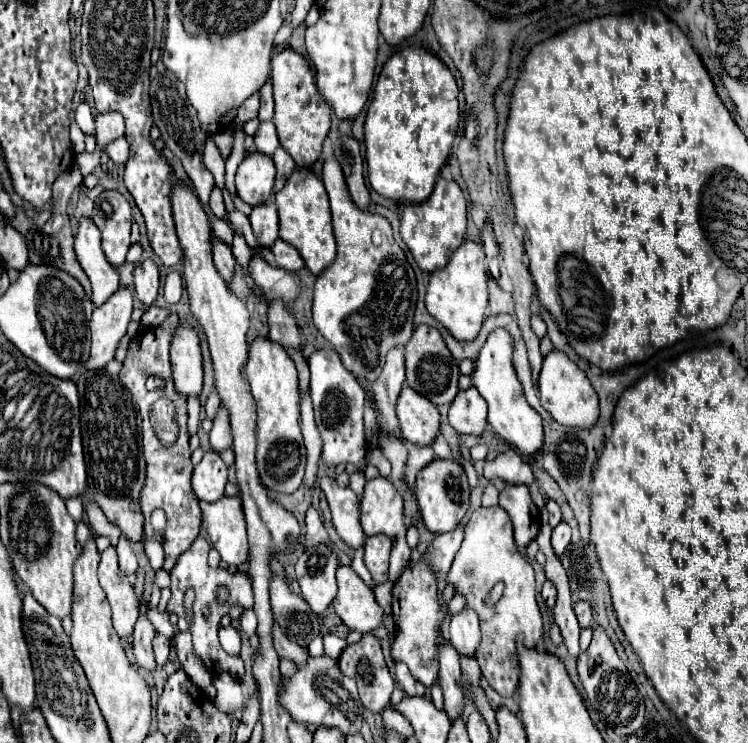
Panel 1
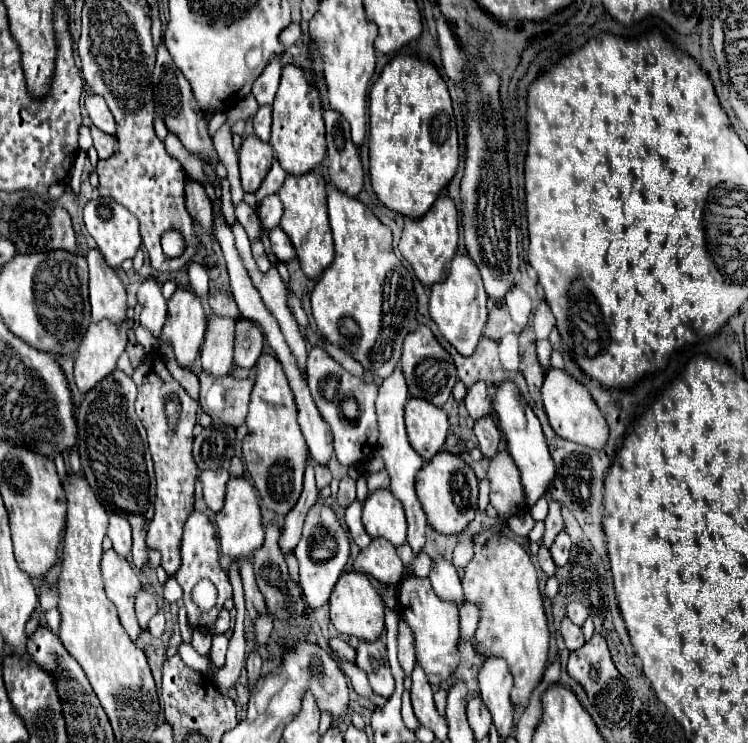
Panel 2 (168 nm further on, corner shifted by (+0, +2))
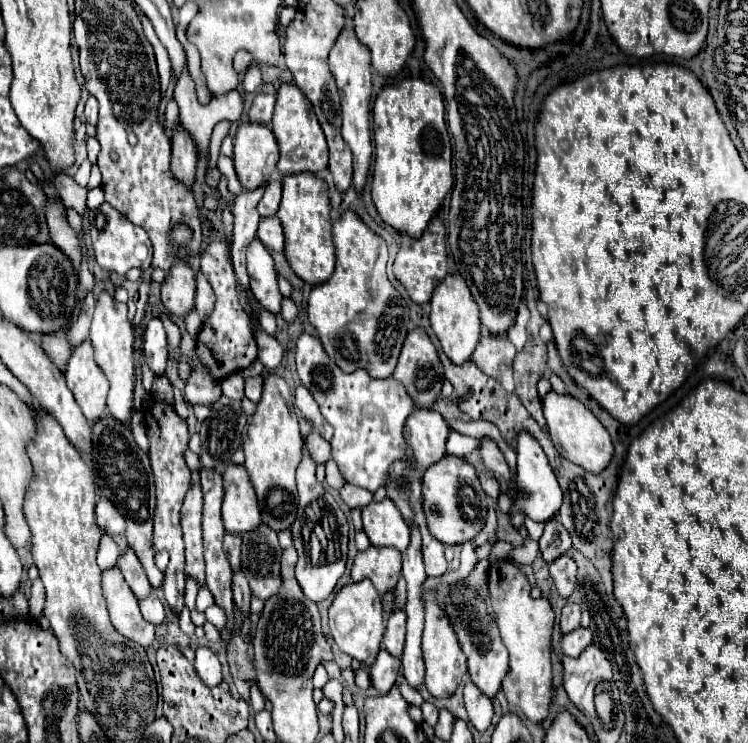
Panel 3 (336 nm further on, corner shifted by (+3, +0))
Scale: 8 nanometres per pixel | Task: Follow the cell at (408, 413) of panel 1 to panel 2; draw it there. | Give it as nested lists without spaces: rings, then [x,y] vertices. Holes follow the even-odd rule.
[[[408,399],[406,403],[406,431],[408,441],[426,461],[442,451],[448,437],[448,415],[424,399]]]

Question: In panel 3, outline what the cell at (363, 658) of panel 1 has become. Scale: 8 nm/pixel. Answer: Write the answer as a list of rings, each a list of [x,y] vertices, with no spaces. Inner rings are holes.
[[[385,649],[379,651],[375,663],[371,667],[363,665],[363,669],[369,671],[371,675],[371,685],[379,691],[379,693],[387,693],[393,685],[395,685],[395,677],[399,671],[399,661],[393,659],[393,655],[389,655]]]

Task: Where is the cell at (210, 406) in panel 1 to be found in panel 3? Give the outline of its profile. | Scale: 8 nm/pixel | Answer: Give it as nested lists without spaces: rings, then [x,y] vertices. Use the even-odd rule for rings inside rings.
[[[199,273],[199,275],[197,275],[197,299],[195,299],[195,311],[199,313],[201,321],[207,321],[207,319],[211,317],[213,307],[215,307],[213,289],[211,289],[211,285],[207,283],[205,275]]]

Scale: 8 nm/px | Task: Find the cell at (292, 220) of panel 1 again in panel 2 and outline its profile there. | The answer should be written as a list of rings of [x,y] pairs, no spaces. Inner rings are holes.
[[[310,171],[304,175],[286,175],[278,195],[284,205],[280,227],[290,237],[304,275],[310,279],[318,279],[324,269],[332,265],[334,259],[334,243],[326,209],[326,181],[320,171]]]

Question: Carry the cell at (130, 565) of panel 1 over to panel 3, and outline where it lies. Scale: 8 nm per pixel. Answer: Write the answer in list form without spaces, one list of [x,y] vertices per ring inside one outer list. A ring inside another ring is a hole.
[[[101,497],[95,507],[95,519],[97,519],[99,529],[107,535],[123,535],[125,533],[125,519],[121,517],[121,513],[117,513],[117,509],[105,497]]]

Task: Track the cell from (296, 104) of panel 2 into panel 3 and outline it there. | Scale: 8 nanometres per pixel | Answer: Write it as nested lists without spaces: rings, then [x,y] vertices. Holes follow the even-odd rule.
[[[283,83],[279,87],[271,127],[279,145],[277,169],[281,175],[295,175],[303,171],[317,173],[327,167],[327,143],[325,143],[323,129],[317,121],[315,111],[311,111],[307,97],[301,93],[301,89],[297,89],[295,83]]]

